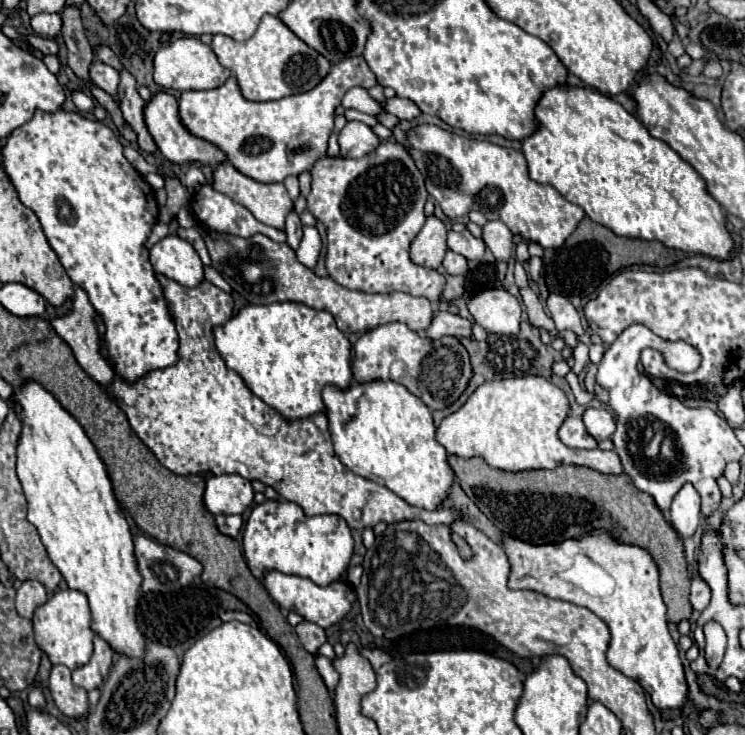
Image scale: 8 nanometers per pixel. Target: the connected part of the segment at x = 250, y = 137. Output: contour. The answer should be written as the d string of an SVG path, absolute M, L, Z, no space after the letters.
M353 56L353 58L337 62L331 68L331 72L323 78L323 82L319 86L315 86L313 90L301 92L295 96L287 96L281 100L273 100L273 102L245 100L239 92L239 84L237 84L235 76L231 76L219 88L183 92L179 98L179 118L181 118L181 124L193 136L203 138L203 140L215 144L217 148L223 148L223 154L227 156L227 160L231 164L235 164L235 168L239 168L239 172L243 172L245 176L251 176L253 180L259 180L259 182L283 182L291 174L299 176L301 172L311 170L315 160L319 160L327 154L327 140L333 130L333 110L341 104L345 92L353 86L371 88L375 84L377 84L375 74L369 70L367 62L361 56Z

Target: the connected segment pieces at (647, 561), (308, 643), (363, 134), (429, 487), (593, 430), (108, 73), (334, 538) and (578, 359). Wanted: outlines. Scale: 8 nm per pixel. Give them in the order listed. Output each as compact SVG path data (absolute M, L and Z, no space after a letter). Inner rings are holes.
M591 530L587 536L579 536L579 540L561 540L559 544L527 544L525 540L503 536L501 540L503 550L507 552L511 570L509 570L509 582L507 586L513 590L535 590L549 598L573 602L577 606L589 608L593 614L597 614L611 632L611 644L607 650L607 662L623 672L625 676L639 682L645 692L651 696L653 704L661 710L665 708L681 708L687 692L683 664L679 660L677 646L667 630L667 616L665 616L665 604L659 590L659 566L655 560L651 560L651 552L647 548L639 548L635 544L619 544L615 536L611 536L607 530ZM575 554L585 554L589 560L575 560Z
M301 622L295 626L295 630L297 630L297 636L299 636L301 644L305 646L305 650L311 654L317 654L317 648L325 642L323 628L319 628L313 622Z
M347 122L339 134L339 156L363 158L379 146L379 138L363 122Z
M371 380L363 384L351 382L347 390L329 384L323 388L323 402L335 454L351 472L389 488L411 506L419 506L425 510L435 510L441 506L445 492L455 480L455 476L447 464L445 448L435 440L431 410L423 404L423 400L411 394L403 384L391 380Z
M587 408L581 418L595 440L607 440L615 432L615 420L605 408Z
M93 62L89 74L91 74L91 80L99 88L103 88L107 94L111 94L115 98L115 92L119 92L119 70L115 70L103 62Z
M265 500L265 504L257 504L245 524L243 530L243 552L245 558L249 558L249 568L255 574L255 578L263 578L267 570L277 570L283 574L295 574L301 578L309 578L319 586L327 586L335 580L339 580L351 562L353 556L353 536L349 526L339 516L305 516L303 510L287 500Z
M579 342L579 346L575 348L575 366L571 368L571 372L579 376L579 374L581 374L581 370L583 370L583 366L585 366L587 362L589 362L589 356L587 356L587 346Z

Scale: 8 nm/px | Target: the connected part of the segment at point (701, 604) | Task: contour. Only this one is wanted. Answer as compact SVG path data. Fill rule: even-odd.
M695 578L691 584L691 606L693 606L693 610L703 612L703 608L707 608L707 604L709 604L709 598L711 598L709 586L701 578Z

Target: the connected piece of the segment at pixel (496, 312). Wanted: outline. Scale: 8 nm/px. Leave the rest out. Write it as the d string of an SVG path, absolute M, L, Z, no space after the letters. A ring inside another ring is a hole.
M489 288L469 296L467 308L489 334L515 334L521 324L521 304L505 288Z

